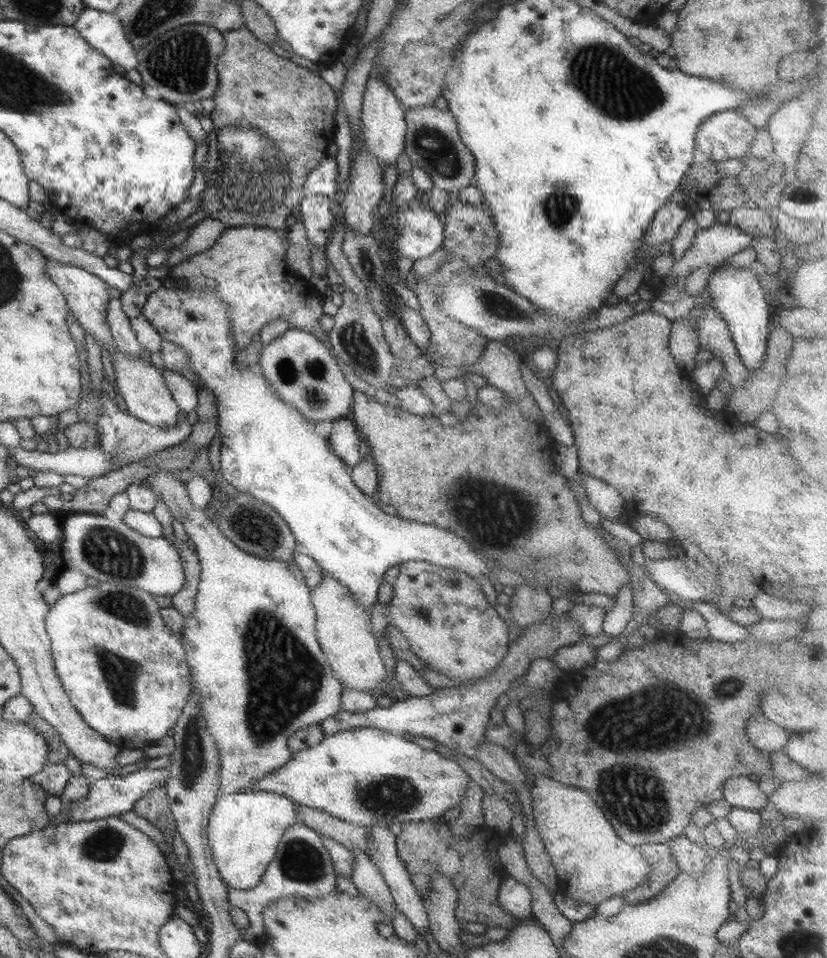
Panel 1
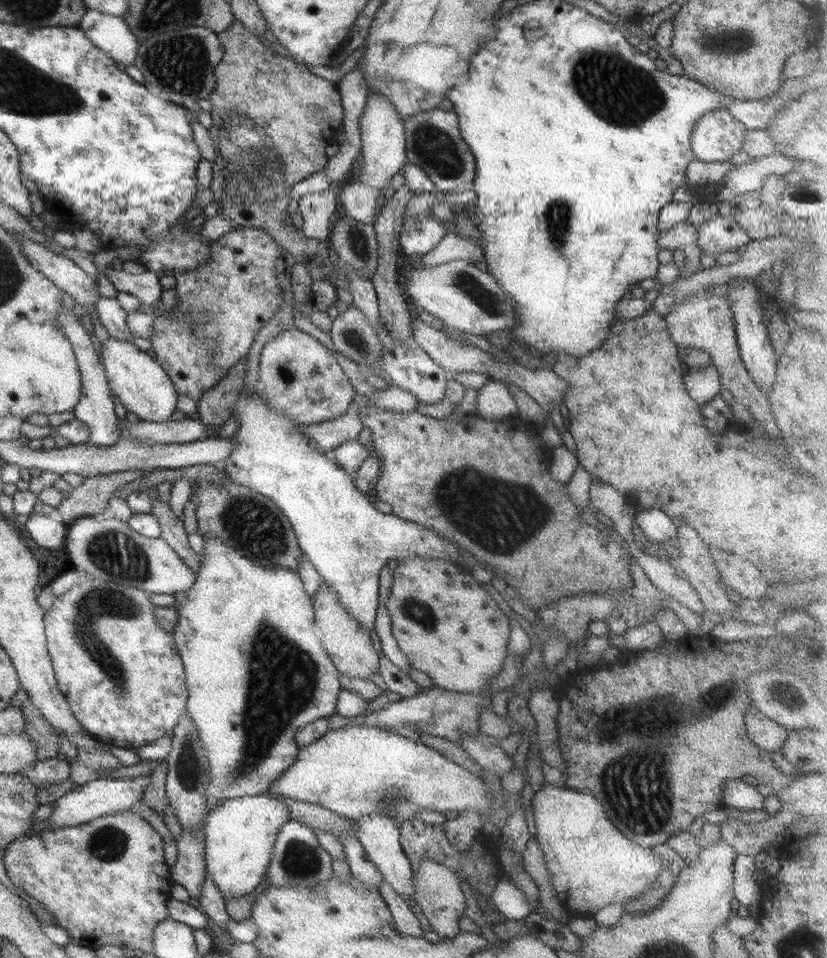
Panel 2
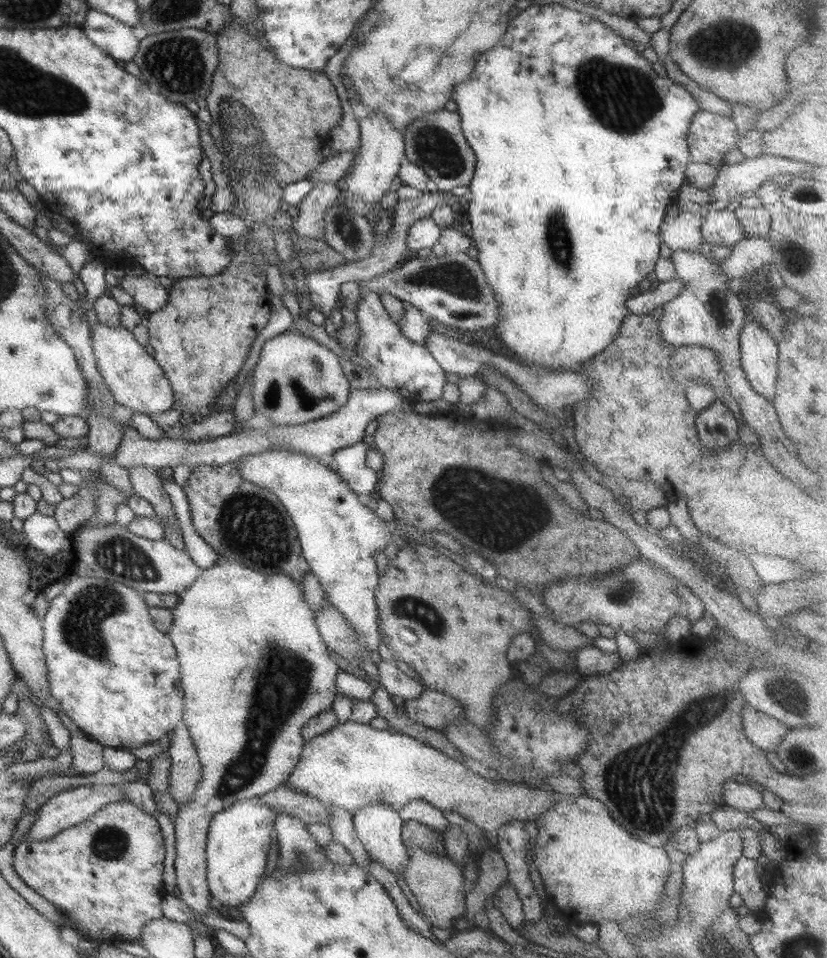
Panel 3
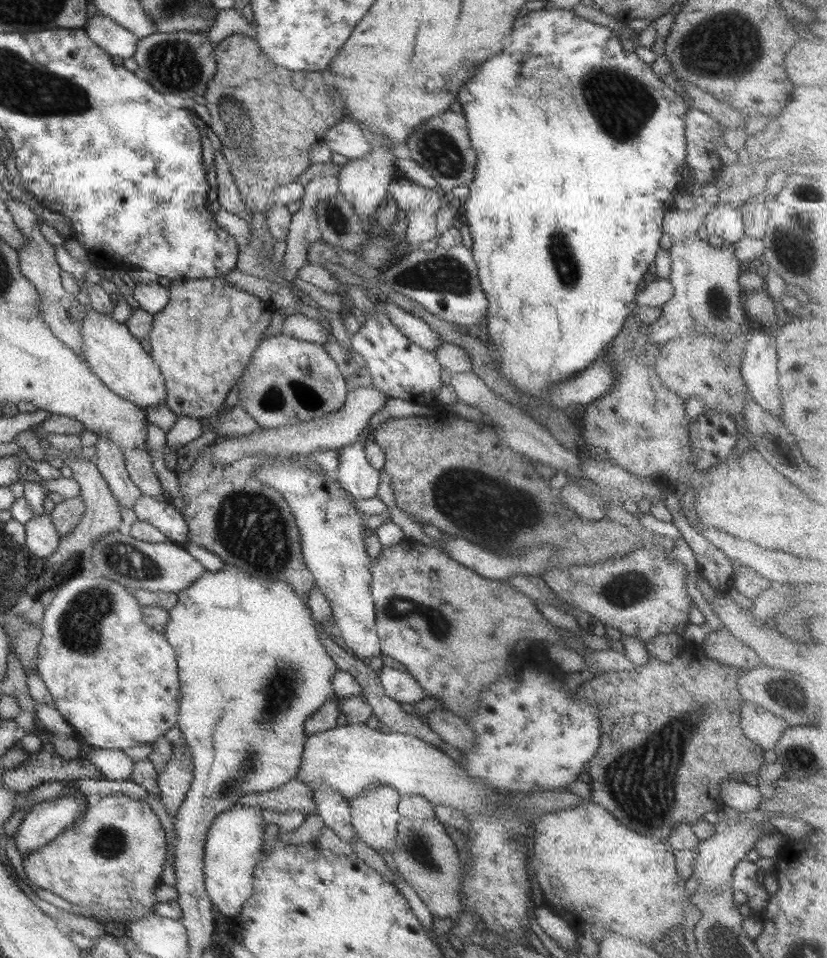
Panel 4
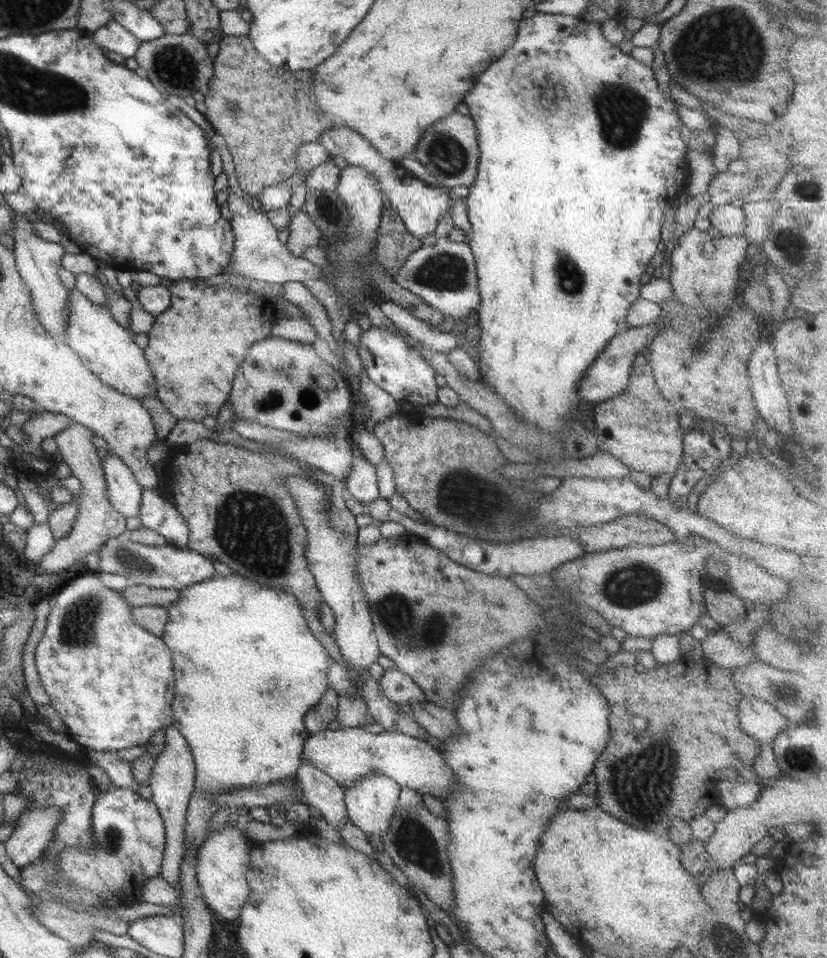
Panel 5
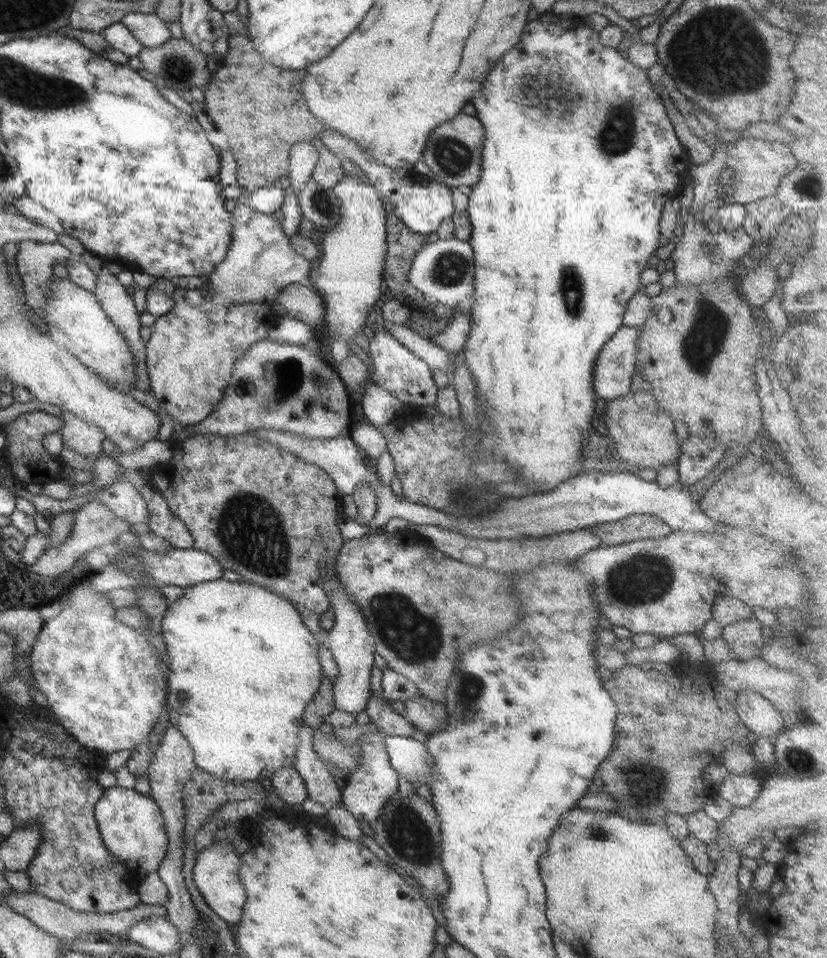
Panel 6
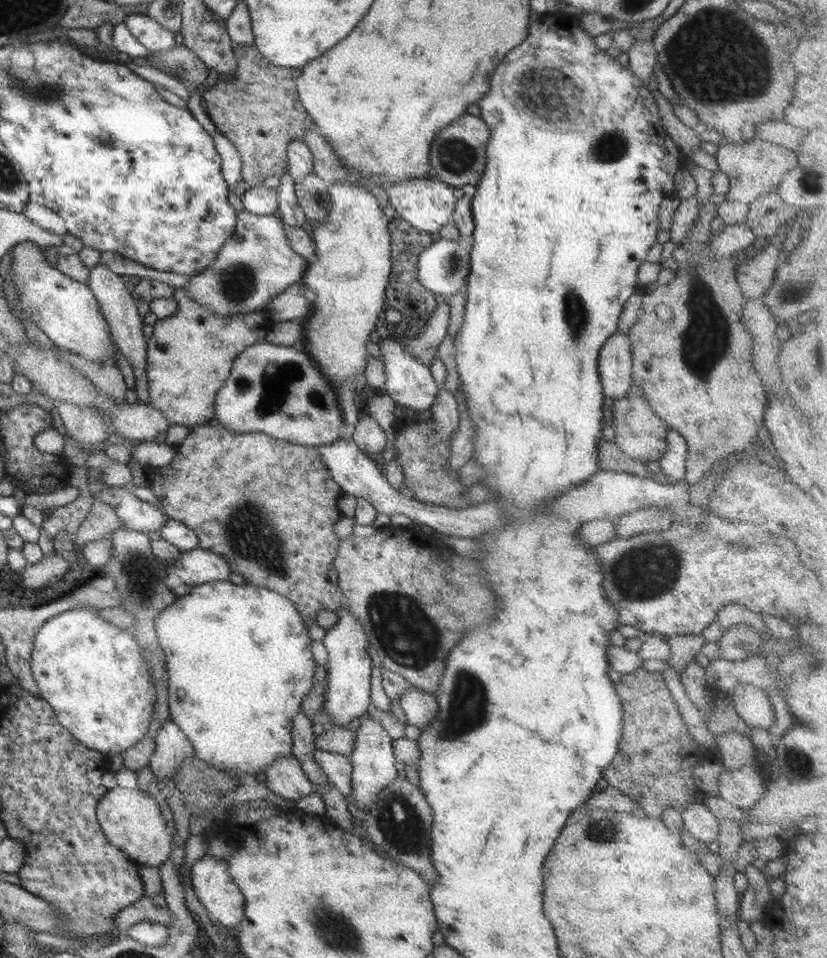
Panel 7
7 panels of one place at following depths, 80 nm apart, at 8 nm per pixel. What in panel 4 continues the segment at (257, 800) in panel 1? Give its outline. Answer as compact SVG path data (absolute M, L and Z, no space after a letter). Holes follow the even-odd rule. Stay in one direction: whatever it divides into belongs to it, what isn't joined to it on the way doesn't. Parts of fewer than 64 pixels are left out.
M234 805L231 809L217 814L212 820L206 834L203 858L204 889L209 895L217 912L225 916L239 913L243 903L251 896L253 869L257 867L263 852L264 818L261 808L247 808L247 806Z

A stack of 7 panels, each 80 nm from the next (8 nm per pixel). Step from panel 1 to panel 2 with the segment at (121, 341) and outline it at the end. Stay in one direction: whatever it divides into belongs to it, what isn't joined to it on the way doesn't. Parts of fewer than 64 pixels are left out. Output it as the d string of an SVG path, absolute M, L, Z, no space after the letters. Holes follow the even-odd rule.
M101 297L95 304L99 323L108 336L122 342L130 342L133 334L125 326L126 313L120 308L117 299Z

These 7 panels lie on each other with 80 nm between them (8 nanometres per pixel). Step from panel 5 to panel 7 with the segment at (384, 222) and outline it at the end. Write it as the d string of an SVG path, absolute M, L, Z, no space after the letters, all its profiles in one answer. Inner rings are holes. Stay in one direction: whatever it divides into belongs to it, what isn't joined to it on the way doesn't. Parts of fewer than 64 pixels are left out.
M397 216L389 220L388 235L390 238L391 272L389 272L389 284L384 292L384 303L399 314L403 314L403 318L409 318L409 320L417 318L421 322L433 313L436 305L434 295L417 283L417 260L419 254L431 244L431 235L418 231Z

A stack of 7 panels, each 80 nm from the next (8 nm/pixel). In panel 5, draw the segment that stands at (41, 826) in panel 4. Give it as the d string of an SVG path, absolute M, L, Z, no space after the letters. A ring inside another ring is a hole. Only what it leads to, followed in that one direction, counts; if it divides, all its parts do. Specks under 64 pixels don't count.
M57 806L23 811L18 816L16 827L9 838L2 842L5 856L19 870L41 857L52 842L60 818L62 818L62 810Z

